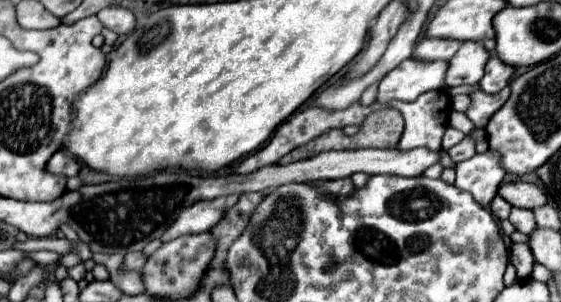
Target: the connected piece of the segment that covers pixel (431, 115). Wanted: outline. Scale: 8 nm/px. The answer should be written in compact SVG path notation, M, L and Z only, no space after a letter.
M428 91L412 103L390 101L388 105L398 109L404 117L404 133L398 143L400 151L410 151L414 147L426 147L430 151L440 149L440 141L450 115L448 93Z

